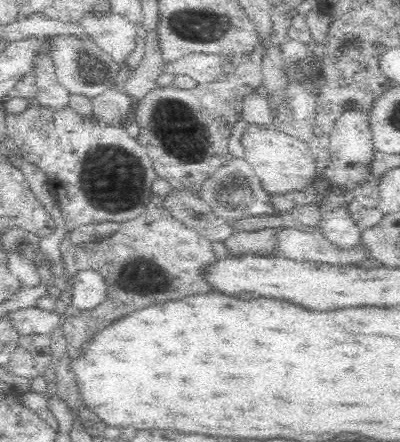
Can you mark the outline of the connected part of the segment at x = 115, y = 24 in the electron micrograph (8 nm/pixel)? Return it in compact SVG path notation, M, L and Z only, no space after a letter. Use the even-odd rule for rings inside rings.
M122 15L96 19L86 16L82 20L84 29L93 39L93 43L106 52L114 62L124 65L125 60L138 46L138 32L122 18Z

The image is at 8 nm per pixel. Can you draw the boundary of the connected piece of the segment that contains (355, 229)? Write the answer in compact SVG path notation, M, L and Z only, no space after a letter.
M346 204L322 212L319 228L328 240L342 248L350 248L361 240L362 230Z

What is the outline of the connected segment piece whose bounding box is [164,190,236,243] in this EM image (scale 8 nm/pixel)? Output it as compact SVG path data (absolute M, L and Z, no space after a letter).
M172 191L164 200L165 206L173 217L184 226L196 230L212 242L225 242L234 234L235 229L228 226L224 220L216 218L208 205L193 192Z

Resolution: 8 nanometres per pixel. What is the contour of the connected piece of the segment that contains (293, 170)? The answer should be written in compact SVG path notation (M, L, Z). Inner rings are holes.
M249 126L241 140L246 162L259 178L261 187L269 196L282 196L313 188L317 180L316 159L307 143L278 132L274 127L266 131Z

